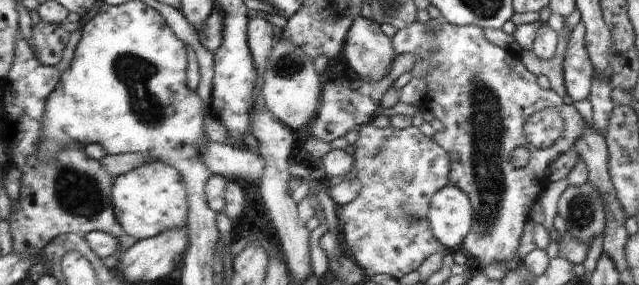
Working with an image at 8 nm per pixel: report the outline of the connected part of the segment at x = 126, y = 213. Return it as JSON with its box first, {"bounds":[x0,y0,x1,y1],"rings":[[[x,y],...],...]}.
{"bounds":[111,161,189,241],"rings":[[[157,161],[143,163],[116,177],[111,187],[111,205],[124,233],[137,241],[171,229],[181,229],[186,225],[189,213],[183,177],[175,167]]]}

